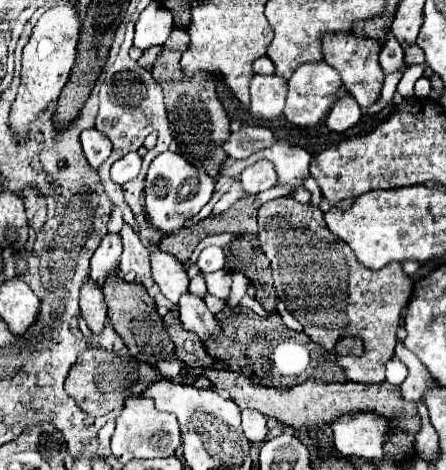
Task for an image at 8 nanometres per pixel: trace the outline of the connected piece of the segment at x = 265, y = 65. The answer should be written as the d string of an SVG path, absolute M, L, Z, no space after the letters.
M262 56L254 62L254 72L256 74L274 74L274 62L268 58L268 56Z

